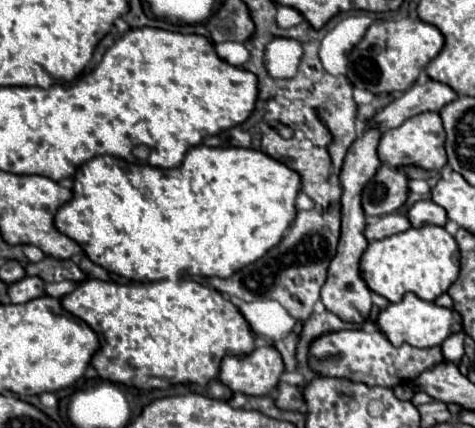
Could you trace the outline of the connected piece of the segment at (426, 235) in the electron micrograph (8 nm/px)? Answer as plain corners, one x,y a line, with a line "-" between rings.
425,225
371,241
361,257
361,273
367,287
387,297
391,303
399,303
409,291
425,301
435,301
439,295
447,293
451,283
459,277
459,259
459,247
445,227

